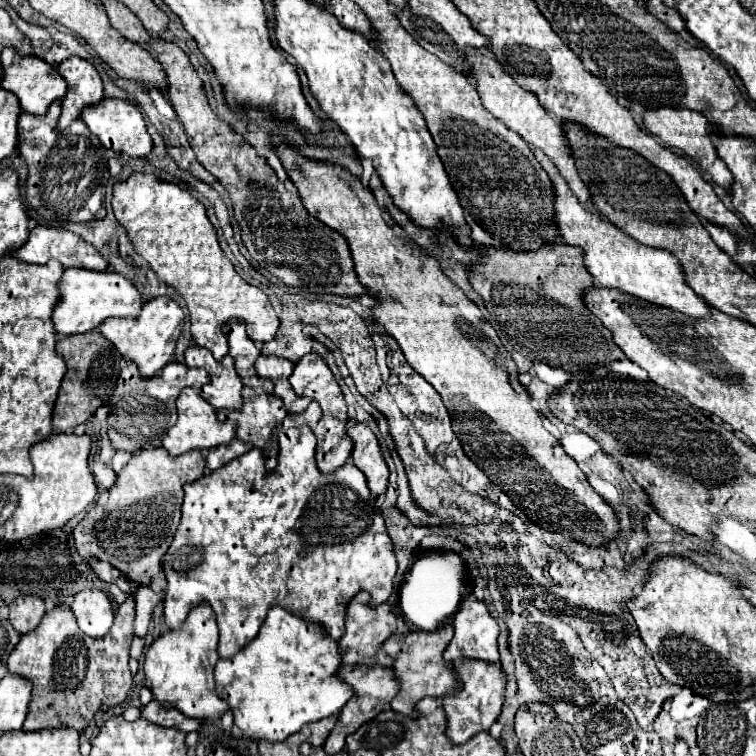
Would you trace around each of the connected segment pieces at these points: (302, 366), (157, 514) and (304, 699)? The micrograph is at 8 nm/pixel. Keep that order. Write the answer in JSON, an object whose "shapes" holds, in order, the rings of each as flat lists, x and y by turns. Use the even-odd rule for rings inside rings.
{"shapes":[[[310,353,296,363,294,373,290,375,290,385,292,385,296,395,316,399,322,407,322,419,318,421,318,425,312,431,314,431,316,441,318,441,318,445,316,445,316,465,322,473,328,475,328,473,336,471,338,467,342,467,352,455,352,439,348,439,348,435,346,435,348,417,346,417,346,403,344,403,342,391,340,391,338,383,334,381,332,371,328,369,328,365,324,363,324,359,318,353]],[[164,447,134,453,126,467,116,473,116,481,108,489,108,503,86,513,74,529,78,553,82,557,108,561,134,585,150,585,162,571,160,559,168,551,182,517,182,487,184,483,200,479,204,469,206,463,200,451,182,453,178,457,170,457]],[[274,607,258,635,230,659,220,659,214,671,216,691,230,705,234,725,250,741,280,743,310,721,338,715,354,695,352,687,336,677,340,667,338,645,318,625]]]}

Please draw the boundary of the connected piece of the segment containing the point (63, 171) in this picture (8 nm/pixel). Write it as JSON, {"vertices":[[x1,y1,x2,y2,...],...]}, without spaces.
{"vertices":[[60,101,50,105,46,115,26,115,18,119,18,155,26,161,26,213,42,227,60,229,64,223,86,223,104,211,104,185,110,179,106,149,76,119,66,131,58,131]]}

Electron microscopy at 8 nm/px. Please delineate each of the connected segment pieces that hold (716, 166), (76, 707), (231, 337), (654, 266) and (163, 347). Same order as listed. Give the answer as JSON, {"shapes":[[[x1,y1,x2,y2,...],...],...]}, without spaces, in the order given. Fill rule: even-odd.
{"shapes":[[[662,107,658,111,646,111,644,113,644,125,646,129,656,135,658,141,662,141,664,145,668,147,678,147,682,149,688,157,692,157,704,171,708,171,714,179,716,185,720,187,730,187,732,185,732,173,730,169,726,167,726,163,718,157,716,153,716,147,712,143,712,133,714,133,714,127,710,125,710,121,690,109,672,109,672,107]],[[128,595,116,609,110,633,106,637,92,639,82,635,74,613,68,607,54,607,42,617,36,631,20,637,20,643,8,657,8,673,22,675,32,683,32,699,22,727,24,731,72,727,82,733,102,705,114,707,126,699,132,687,128,657,130,643,134,639,134,617,136,603,134,597]],[[232,319,226,329,224,329,226,337,228,337,228,345,230,345,230,357,234,359,234,367,238,377,242,379,242,383,246,387,252,389,264,389,266,393,272,393,274,385,270,381,262,381,256,371,254,371,254,363,260,355,260,349,250,341,250,337,246,335,246,327,242,327,240,319]],[[532,147,532,151,540,161,540,165,544,167,544,171,548,173,548,177,552,179,556,189,554,209,556,209,560,235,564,243,584,249,584,255,586,255,584,263,598,287,618,289,638,299,644,299,648,303,654,303,658,307,666,307,666,309,690,315,694,319,708,319,712,315,712,307,700,295,696,295,694,289,686,283,686,273,682,271,682,265,678,263,678,259,674,259,674,255,670,255,668,251,638,243,618,227,610,225,608,219,604,219,596,211,582,207,582,203,578,203,570,187,566,187,566,181,562,179,562,175,558,175,558,169,554,167,554,163,550,163,550,159,546,159,546,155,542,155,542,151,538,151,536,147]],[[158,297,154,301,144,303,142,311,134,319,106,319,98,331,118,347,120,355,138,365,142,377,154,377,164,365,174,361,174,347,180,337,184,323,184,313,176,301,170,297]]]}

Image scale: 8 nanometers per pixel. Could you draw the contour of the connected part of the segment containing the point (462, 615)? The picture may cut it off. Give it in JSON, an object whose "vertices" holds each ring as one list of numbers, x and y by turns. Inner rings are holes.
{"vertices":[[474,595,466,597,458,611,454,613,452,617,452,625,454,625,454,637,452,641,448,643,446,651,444,651,444,659,450,663,450,661,456,661,456,659,480,659,480,661,486,661,486,663,494,663,498,665,500,663,500,655,498,655,498,645,496,645,496,639,498,639,498,623,494,617,490,617,488,613,488,607,478,601]]}

